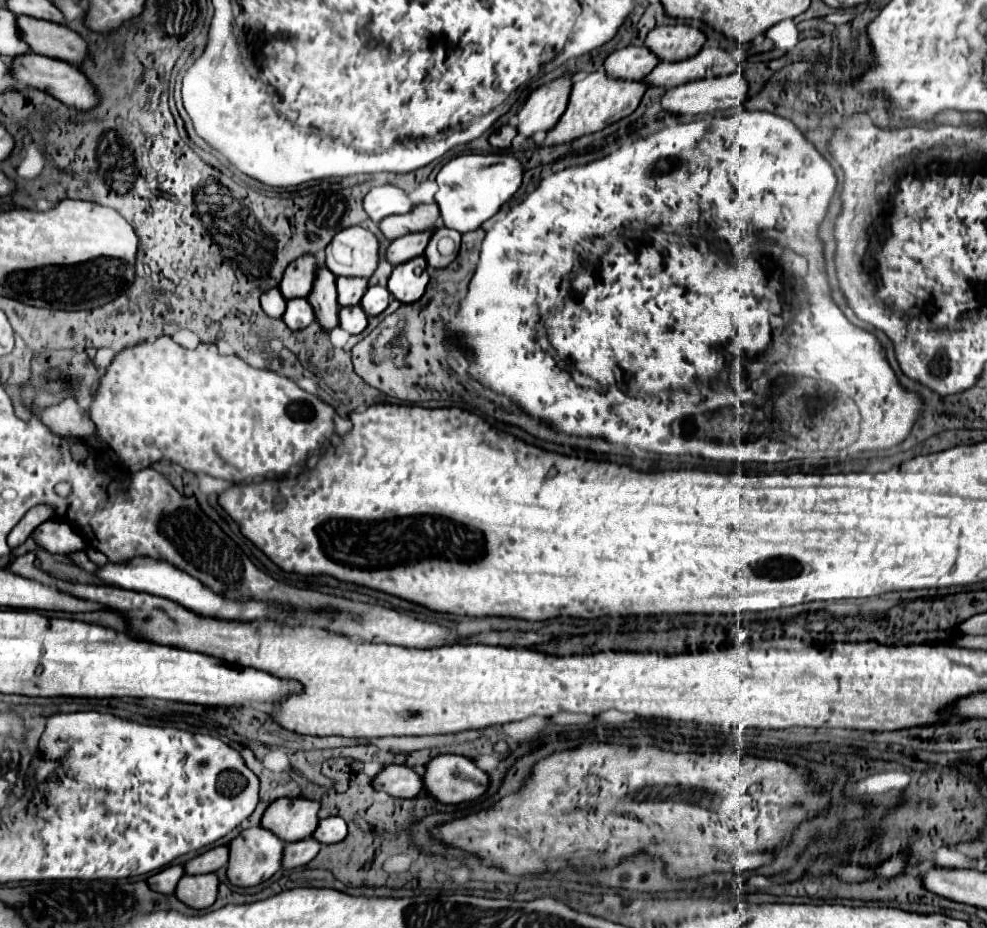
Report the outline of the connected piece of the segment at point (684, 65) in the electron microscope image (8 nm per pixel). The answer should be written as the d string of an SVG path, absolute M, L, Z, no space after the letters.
M703 47L695 57L685 59L685 61L675 61L667 63L661 61L645 79L643 83L653 85L653 87L665 87L673 89L689 81L705 79L705 77L719 77L719 75L729 75L735 71L735 61L731 55L723 49L711 49Z

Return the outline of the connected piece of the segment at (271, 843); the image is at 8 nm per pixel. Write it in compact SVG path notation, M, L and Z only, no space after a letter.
M251 827L241 831L235 839L231 839L229 847L229 863L227 863L227 877L233 885L239 887L253 887L263 881L267 881L279 867L281 867L281 853L283 853L283 841L271 835L271 831L263 827Z

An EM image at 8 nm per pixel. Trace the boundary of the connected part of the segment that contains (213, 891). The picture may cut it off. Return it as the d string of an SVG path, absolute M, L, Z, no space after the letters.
M215 873L207 875L183 875L177 883L175 895L179 901L193 909L207 909L215 903L219 889L219 879Z

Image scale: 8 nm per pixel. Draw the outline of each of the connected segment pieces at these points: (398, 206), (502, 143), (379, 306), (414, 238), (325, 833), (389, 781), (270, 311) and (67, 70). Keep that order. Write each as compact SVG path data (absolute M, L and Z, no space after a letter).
M395 185L373 187L363 199L363 209L375 223L379 223L389 215L405 213L409 211L409 207L413 207L413 201L409 201L407 193Z
M503 125L497 133L493 133L493 135L489 137L489 143L491 143L491 147L495 147L495 149L509 149L515 135L517 135L515 127Z
M377 285L369 287L361 299L361 307L369 317L381 315L387 309L387 305L389 305L389 291L385 287L377 287Z
M429 229L429 231L409 233L409 235L403 235L395 241L391 241L391 245L387 249L387 261L391 265L399 265L399 263L405 263L417 255L423 255L431 235L433 235L433 231Z
M327 817L327 819L319 819L317 829L313 831L313 839L317 839L323 845L331 845L331 843L339 843L347 837L347 825L341 817Z
M387 765L373 779L371 785L375 791L385 791L399 799L413 799L423 793L423 783L417 773L405 765Z
M277 287L265 291L261 295L261 307L269 317L281 317L285 311L285 299L283 299L281 291Z
M35 53L17 55L17 57L13 57L13 61L9 65L9 73L13 75L13 79L17 83L47 91L53 97L57 97L59 101L63 101L65 105L71 105L77 109L91 109L91 107L95 107L95 103L99 103L99 97L97 97L93 85L87 81L87 77L65 61L57 61L57 59L51 59L45 55L35 55Z

